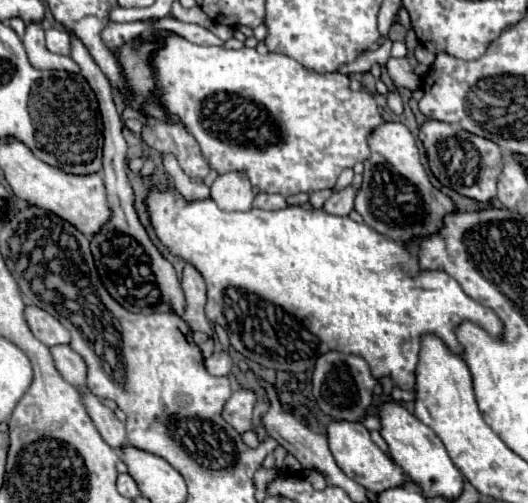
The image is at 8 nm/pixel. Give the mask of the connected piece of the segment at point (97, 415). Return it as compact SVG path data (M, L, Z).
M82 390L82 398L84 398L84 404L86 404L86 410L94 422L94 426L98 428L100 436L104 438L104 442L114 448L114 450L122 450L124 446L128 446L128 440L126 440L126 428L124 424L114 416L114 412L110 408L106 408L96 396L92 396L90 392Z

